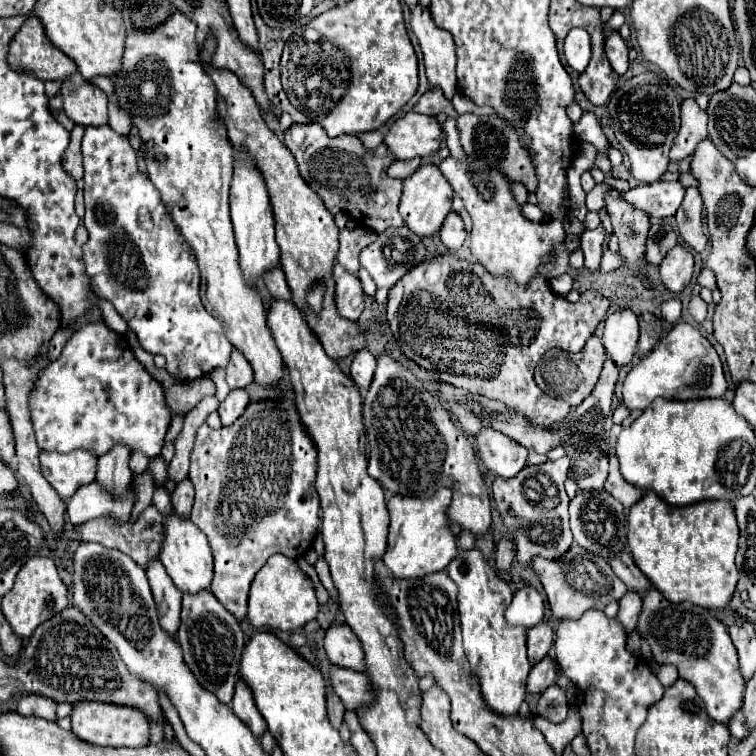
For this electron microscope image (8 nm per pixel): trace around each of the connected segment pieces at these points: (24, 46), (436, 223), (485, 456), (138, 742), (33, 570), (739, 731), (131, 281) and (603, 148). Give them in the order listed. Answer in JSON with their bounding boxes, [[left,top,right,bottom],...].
[[9,16,77,80],[399,164,453,238],[477,428,529,478],[71,702,149,748],[1,556,69,638],[729,712,749,740],[83,124,233,382],[573,112,609,156]]

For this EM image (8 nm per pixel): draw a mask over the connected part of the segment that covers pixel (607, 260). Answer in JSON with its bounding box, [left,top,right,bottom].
[600,238,624,272]

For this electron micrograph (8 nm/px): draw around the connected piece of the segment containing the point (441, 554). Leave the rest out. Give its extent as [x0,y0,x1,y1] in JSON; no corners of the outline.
[383,488,457,578]

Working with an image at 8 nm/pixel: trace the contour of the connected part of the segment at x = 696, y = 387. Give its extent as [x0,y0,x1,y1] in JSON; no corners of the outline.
[623,322,727,410]

